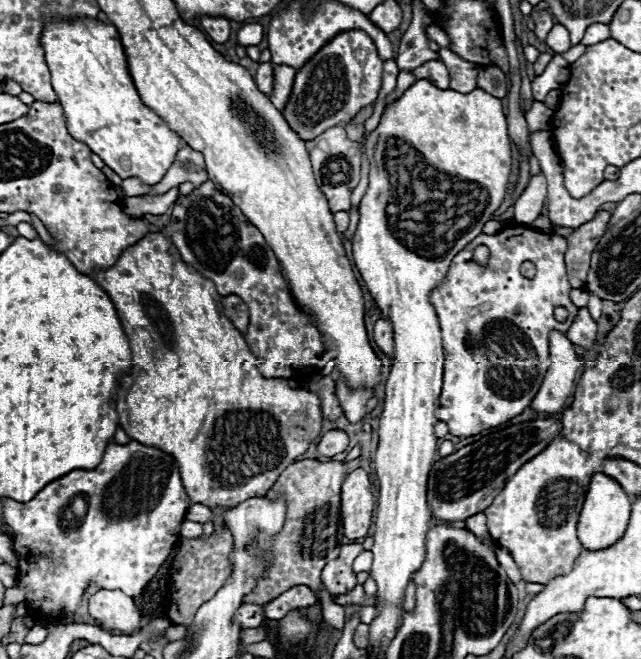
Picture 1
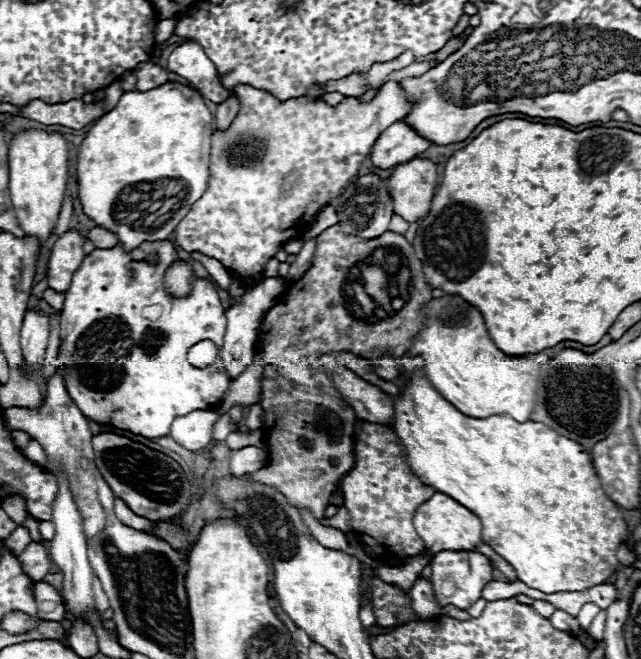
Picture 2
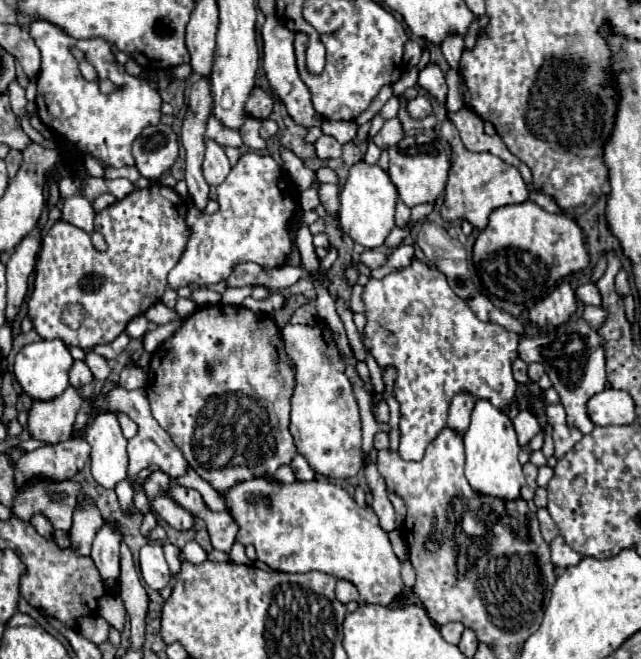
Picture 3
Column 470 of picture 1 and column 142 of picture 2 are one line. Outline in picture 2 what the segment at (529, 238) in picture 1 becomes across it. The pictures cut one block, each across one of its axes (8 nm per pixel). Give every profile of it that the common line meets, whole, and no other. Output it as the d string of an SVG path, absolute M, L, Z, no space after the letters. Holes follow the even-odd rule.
M142 242L134 250L124 250L120 244L114 248L94 248L88 256L84 256L82 266L74 272L72 284L66 290L66 300L62 306L60 318L60 350L58 360L64 366L64 378L78 380L76 384L76 404L84 416L108 424L120 430L128 430L132 434L140 434L144 438L162 438L170 434L170 426L174 418L186 416L194 410L214 410L222 400L224 392L230 386L230 376L220 362L220 358L206 366L198 368L190 364L188 350L202 342L210 340L218 348L224 346L226 334L226 314L224 304L216 286L208 278L196 276L192 282L192 290L188 296L174 298L164 288L164 274L172 262L180 260L174 244L166 242ZM156 250L160 256L158 266L148 266L144 256ZM134 270L134 280L130 280L128 272ZM152 312L154 314L146 314Z

